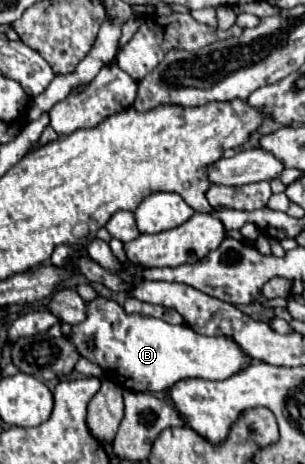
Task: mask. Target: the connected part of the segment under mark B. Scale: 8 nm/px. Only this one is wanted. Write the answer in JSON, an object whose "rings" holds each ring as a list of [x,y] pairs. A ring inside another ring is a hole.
{"rings":[[[97,295],[85,305],[87,317],[81,323],[71,325],[71,335],[67,339],[81,357],[101,365],[105,377],[121,389],[159,393],[177,383],[177,379],[187,377],[221,381],[235,375],[251,361],[237,343],[229,343],[229,339],[197,335],[185,325],[171,325],[157,317],[127,313],[119,303],[103,295]],[[89,337],[95,337],[95,351],[89,351],[85,345],[89,343]]]}

